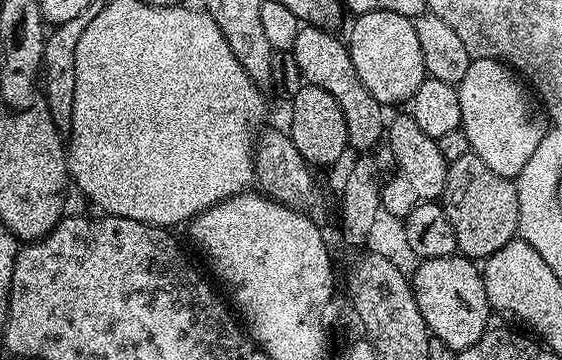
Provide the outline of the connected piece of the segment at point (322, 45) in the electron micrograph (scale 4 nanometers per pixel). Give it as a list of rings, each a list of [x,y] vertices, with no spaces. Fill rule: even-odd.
[[[313,26],[299,27],[296,34],[296,42],[293,46],[294,57],[296,58],[296,66],[300,66],[300,74],[303,81],[312,86],[320,86],[320,90],[328,90],[328,94],[332,94],[332,98],[336,98],[336,102],[340,106],[340,110],[344,114],[344,122],[348,128],[348,138],[350,139],[349,147],[362,148],[358,150],[370,150],[378,139],[384,136],[384,120],[382,124],[383,105],[378,103],[376,98],[372,98],[372,94],[368,94],[368,90],[364,86],[364,82],[360,82],[360,74],[356,74],[356,66],[352,66],[352,58],[350,57],[350,49],[345,43],[342,44],[334,37],[333,31],[325,28],[316,28]]]

